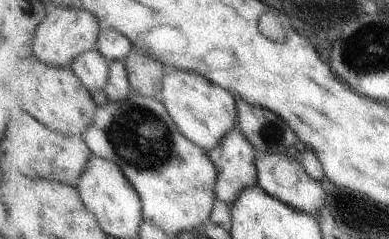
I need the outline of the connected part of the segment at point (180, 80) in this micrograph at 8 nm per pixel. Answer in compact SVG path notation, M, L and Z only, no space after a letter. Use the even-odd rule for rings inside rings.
M171 69L166 73L160 96L169 108L175 123L179 125L181 133L209 153L217 145L221 145L223 139L238 126L239 107L235 95L229 89L217 85L215 81L205 79L201 73Z

